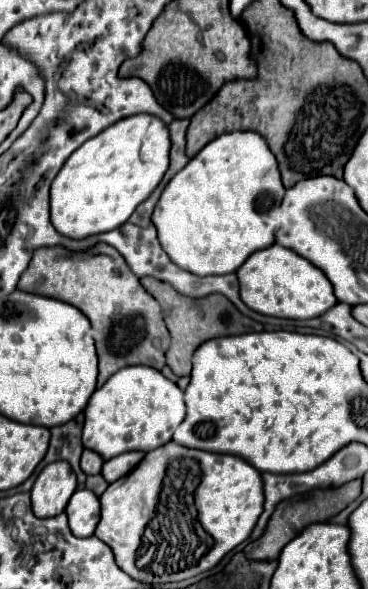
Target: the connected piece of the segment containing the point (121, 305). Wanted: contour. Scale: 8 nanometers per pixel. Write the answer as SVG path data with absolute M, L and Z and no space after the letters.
M105 243L96 245L96 254L91 258L86 258L88 255L84 252L66 253L69 256L65 255L63 248L35 250L17 288L75 304L89 318L93 330L99 332L99 340L95 340L99 354L99 388L109 376L125 366L145 364L161 370L165 366L165 352L171 342L163 322L161 306L141 286L139 278L129 270L123 256Z

